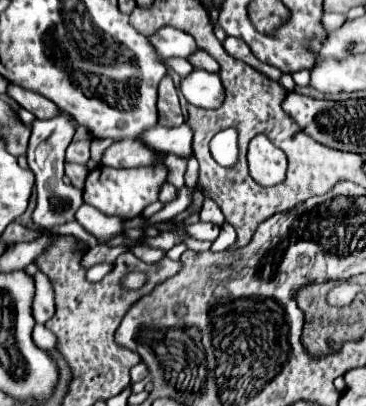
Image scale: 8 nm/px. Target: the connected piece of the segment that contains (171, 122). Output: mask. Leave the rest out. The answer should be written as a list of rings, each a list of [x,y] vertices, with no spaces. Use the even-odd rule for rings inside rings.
[[[166,74],[162,84],[158,84],[158,124],[170,126],[170,128],[184,124],[178,90],[176,90],[170,74]]]

